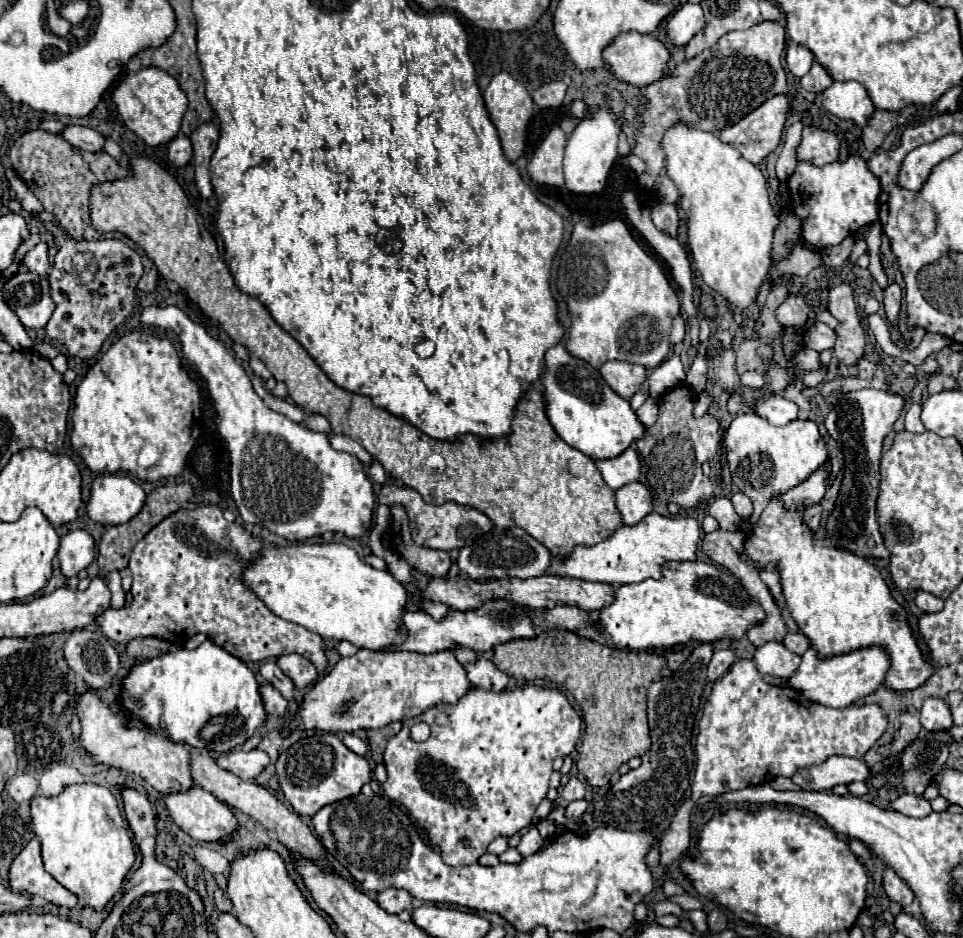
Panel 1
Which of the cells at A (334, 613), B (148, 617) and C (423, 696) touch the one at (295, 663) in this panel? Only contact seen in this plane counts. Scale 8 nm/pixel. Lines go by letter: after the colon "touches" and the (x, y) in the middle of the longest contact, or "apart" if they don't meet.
A: apart
B: touches (304, 657)
C: touches (309, 685)

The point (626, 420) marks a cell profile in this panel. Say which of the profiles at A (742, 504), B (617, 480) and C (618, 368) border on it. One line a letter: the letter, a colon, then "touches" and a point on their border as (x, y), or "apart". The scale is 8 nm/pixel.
A: apart
B: touches (614, 456)
C: touches (611, 387)

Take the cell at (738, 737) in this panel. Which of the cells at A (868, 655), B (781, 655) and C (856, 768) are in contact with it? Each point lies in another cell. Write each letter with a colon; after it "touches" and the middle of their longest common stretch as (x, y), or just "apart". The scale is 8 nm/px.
A: touches (818, 702)
B: touches (757, 667)
C: touches (824, 760)

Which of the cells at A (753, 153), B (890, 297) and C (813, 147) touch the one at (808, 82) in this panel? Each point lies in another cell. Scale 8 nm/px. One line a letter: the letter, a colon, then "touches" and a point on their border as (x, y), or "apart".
A: apart
B: apart
C: apart

